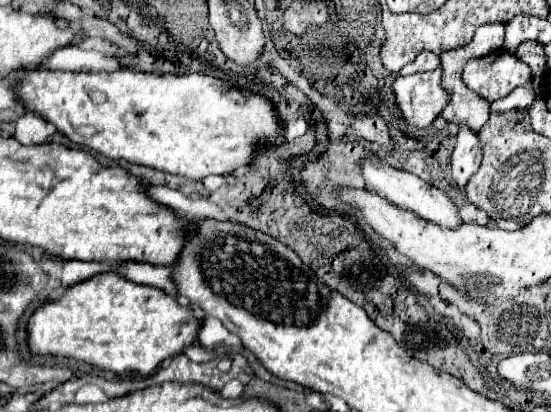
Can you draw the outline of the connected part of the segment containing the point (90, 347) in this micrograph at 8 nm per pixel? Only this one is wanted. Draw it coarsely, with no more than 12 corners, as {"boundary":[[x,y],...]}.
{"boundary":[[111,271],[29,319],[29,349],[149,375],[197,341],[177,297]]}

